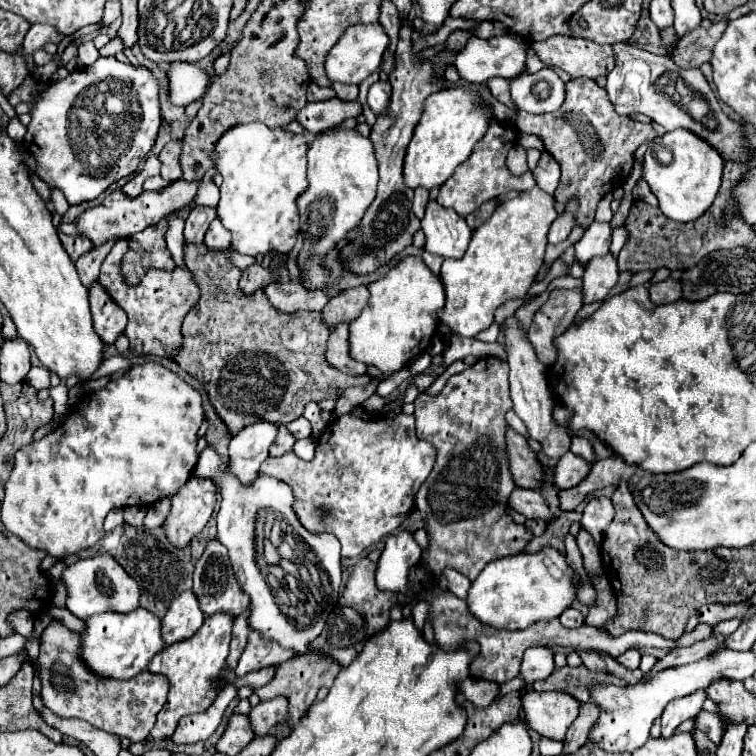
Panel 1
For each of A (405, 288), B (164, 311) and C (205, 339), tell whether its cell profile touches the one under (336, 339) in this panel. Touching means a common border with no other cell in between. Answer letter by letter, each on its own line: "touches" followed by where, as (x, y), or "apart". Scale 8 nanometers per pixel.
A: touches (349, 349)
B: apart
C: touches (332, 364)

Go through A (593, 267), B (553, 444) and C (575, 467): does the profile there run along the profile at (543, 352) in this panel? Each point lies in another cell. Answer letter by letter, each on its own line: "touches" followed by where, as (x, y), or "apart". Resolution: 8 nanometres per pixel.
A: touches (582, 296)
B: touches (535, 351)
C: apart

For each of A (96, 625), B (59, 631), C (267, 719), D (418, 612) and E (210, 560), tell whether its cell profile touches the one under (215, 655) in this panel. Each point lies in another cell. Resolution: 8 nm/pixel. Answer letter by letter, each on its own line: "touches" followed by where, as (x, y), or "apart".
A: touches (154, 656)
B: touches (166, 695)
C: apart
D: apart
E: touches (221, 611)

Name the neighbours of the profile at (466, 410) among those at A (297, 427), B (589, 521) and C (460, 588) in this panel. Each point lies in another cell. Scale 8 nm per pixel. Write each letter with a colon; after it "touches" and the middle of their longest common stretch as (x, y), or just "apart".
A: apart
B: apart
C: touches (459, 572)

